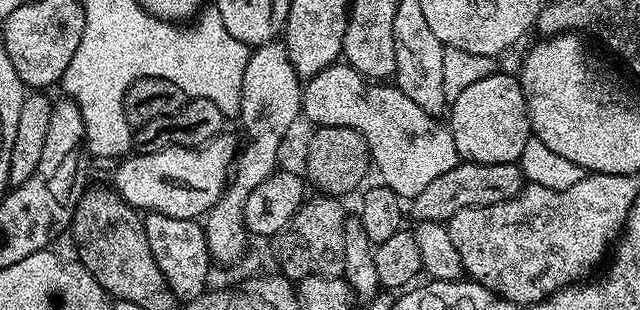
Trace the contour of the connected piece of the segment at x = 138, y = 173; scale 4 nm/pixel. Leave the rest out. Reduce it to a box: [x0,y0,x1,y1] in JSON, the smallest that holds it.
[112,133,239,220]

